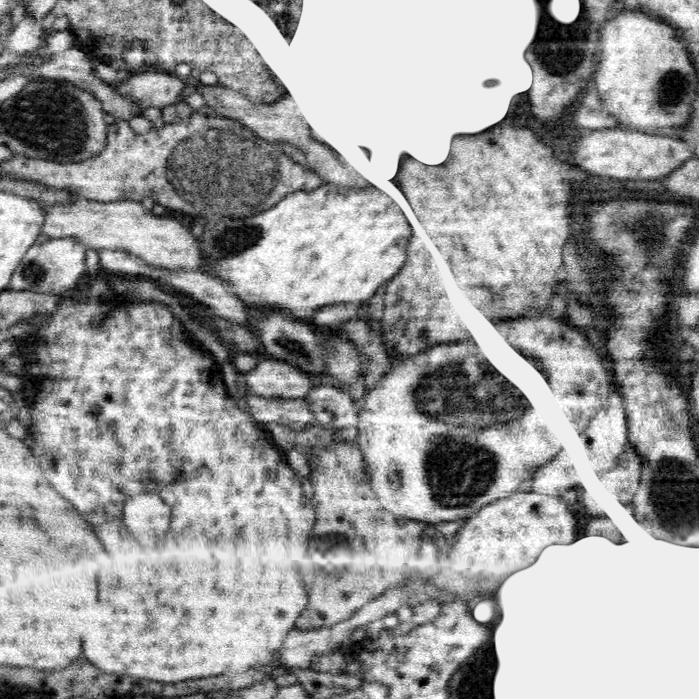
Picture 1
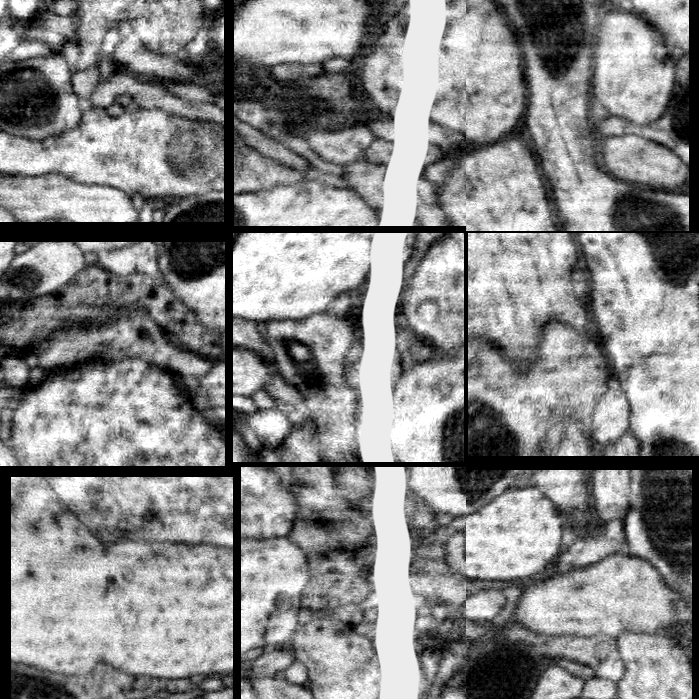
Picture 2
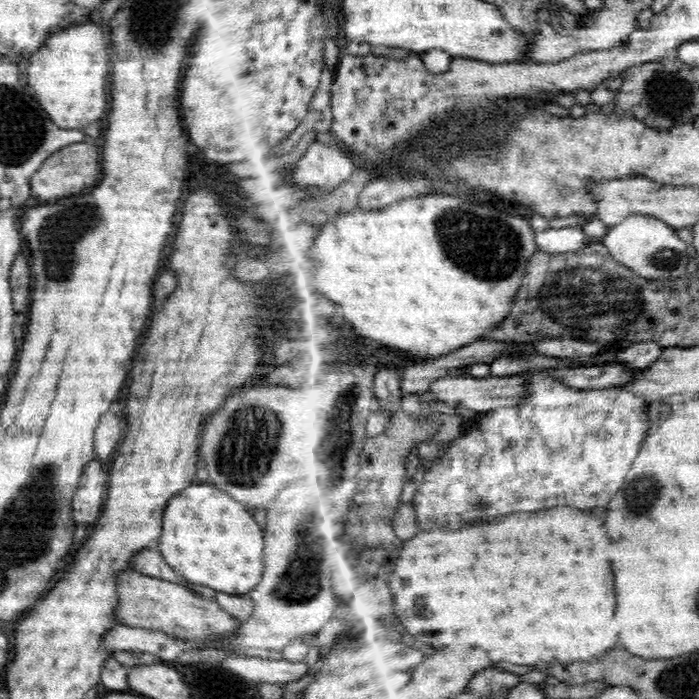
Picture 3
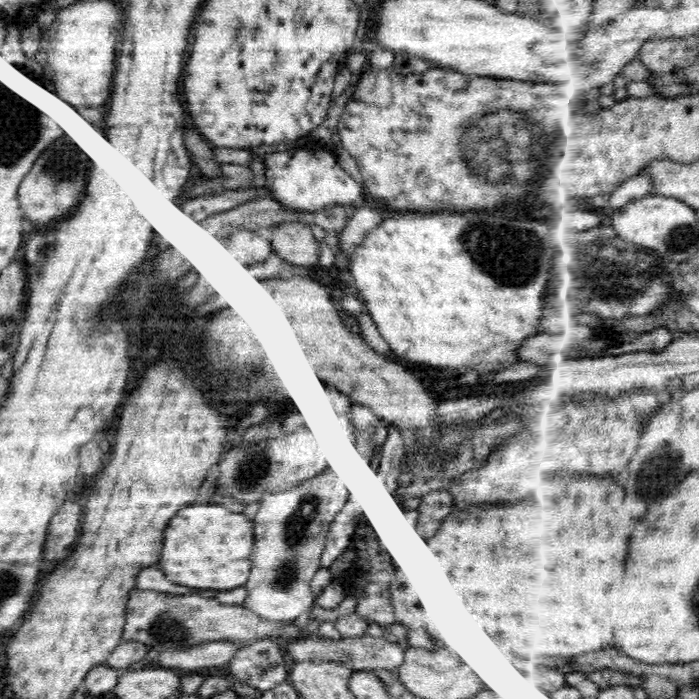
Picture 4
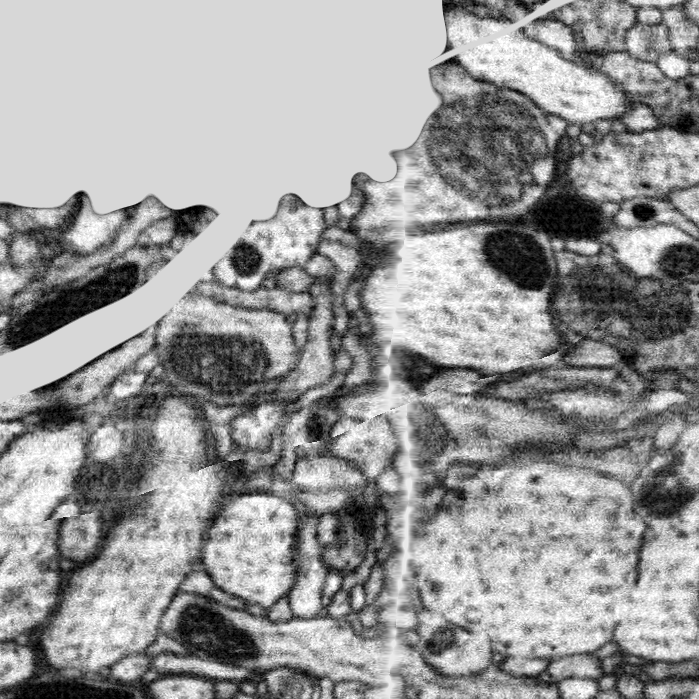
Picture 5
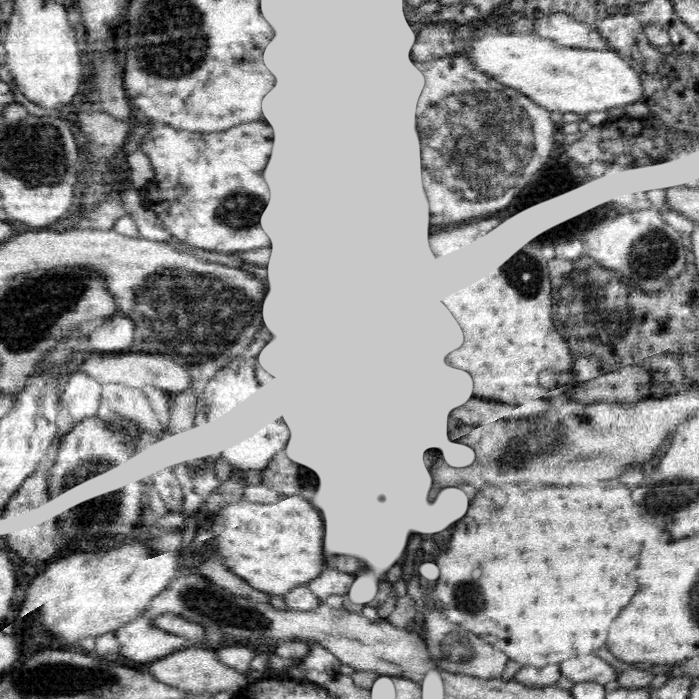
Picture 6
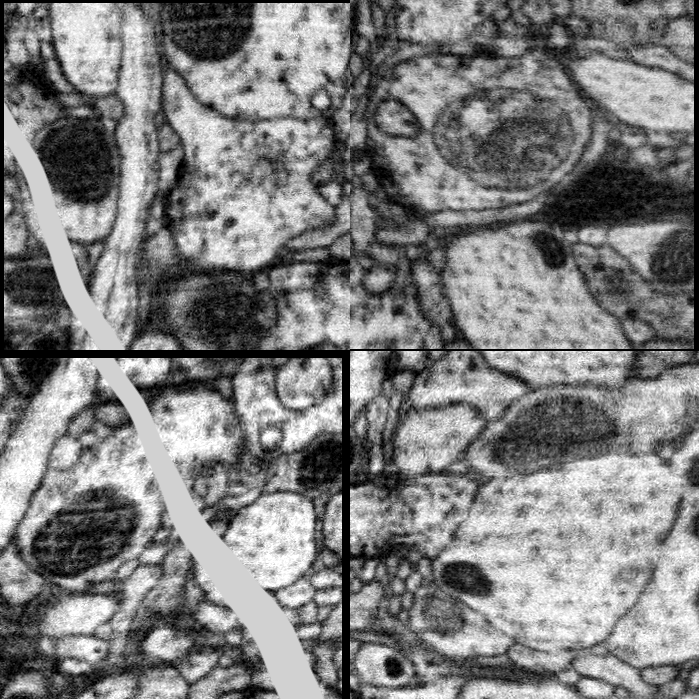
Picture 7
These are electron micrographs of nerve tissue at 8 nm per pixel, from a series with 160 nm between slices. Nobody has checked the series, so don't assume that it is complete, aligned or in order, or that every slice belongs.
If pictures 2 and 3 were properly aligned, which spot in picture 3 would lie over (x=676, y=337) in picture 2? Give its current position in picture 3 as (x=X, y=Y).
(x=58, y=355)

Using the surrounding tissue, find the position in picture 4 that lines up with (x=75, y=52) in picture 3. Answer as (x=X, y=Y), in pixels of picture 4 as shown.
(x=91, y=31)

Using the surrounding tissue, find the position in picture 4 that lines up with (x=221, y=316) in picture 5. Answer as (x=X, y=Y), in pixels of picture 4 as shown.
(x=217, y=305)

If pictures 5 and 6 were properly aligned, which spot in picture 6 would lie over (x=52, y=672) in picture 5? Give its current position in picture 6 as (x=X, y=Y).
(x=33, y=660)

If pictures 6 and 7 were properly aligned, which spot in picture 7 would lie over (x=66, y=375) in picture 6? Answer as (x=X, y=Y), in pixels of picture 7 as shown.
(x=64, y=436)

